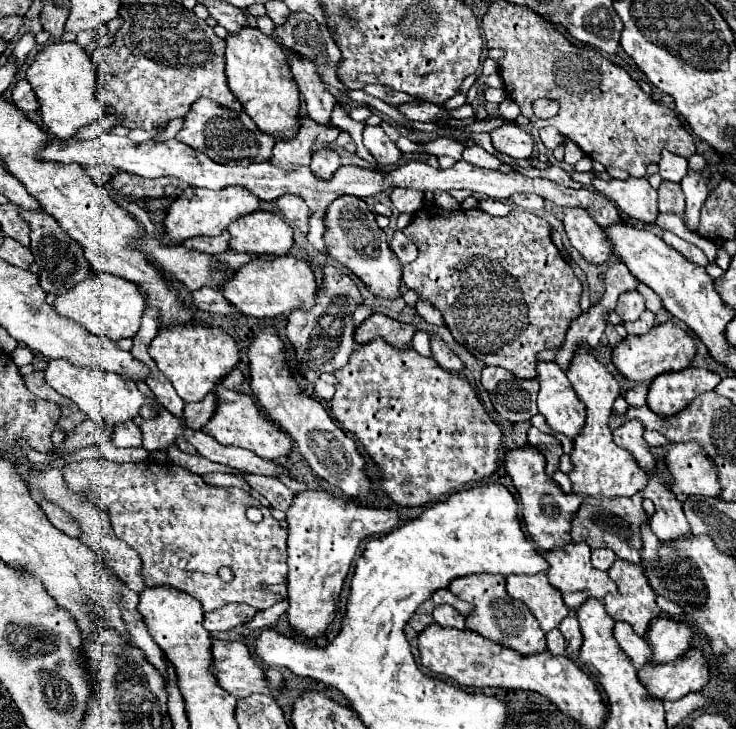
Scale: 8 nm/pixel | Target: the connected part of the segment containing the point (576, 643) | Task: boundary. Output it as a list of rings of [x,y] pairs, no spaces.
[[[567,615],[567,617],[561,621],[559,631],[563,633],[563,637],[565,637],[565,641],[567,641],[567,653],[577,653],[579,647],[581,647],[581,641],[583,641],[577,619],[575,619],[573,615]]]

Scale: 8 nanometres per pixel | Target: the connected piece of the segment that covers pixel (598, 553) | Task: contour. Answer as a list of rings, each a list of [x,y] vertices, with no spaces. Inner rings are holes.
[[[593,549],[591,561],[593,561],[593,567],[607,571],[611,567],[611,563],[615,561],[615,555],[611,553],[611,549]]]

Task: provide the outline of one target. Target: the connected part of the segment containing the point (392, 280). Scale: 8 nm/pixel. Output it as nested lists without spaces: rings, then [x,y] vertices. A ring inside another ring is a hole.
[[[353,195],[337,197],[333,203],[329,203],[327,213],[323,217],[323,225],[325,225],[323,241],[327,245],[329,257],[343,263],[357,277],[361,277],[361,281],[367,285],[371,293],[385,299],[393,299],[399,295],[401,263],[397,255],[389,249],[383,229],[379,229],[375,223],[375,213],[363,199]]]

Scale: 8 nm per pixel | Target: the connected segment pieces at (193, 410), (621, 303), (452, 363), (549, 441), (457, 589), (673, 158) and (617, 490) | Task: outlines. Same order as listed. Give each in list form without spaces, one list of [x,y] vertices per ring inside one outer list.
[[[209,393],[205,397],[205,401],[187,403],[185,409],[183,409],[183,421],[185,421],[185,425],[191,427],[191,429],[201,429],[211,419],[211,415],[215,411],[215,405],[217,405],[215,393]]]
[[[627,291],[619,297],[617,301],[617,309],[615,313],[623,319],[623,321],[635,321],[641,313],[645,311],[645,303],[643,297],[637,291]]]
[[[431,335],[431,353],[433,353],[433,359],[447,371],[457,371],[461,373],[463,371],[463,363],[461,359],[449,349],[449,345],[439,337],[439,335]]]
[[[531,427],[527,431],[527,443],[537,447],[545,455],[545,459],[547,459],[547,475],[553,477],[559,471],[559,457],[563,455],[559,439],[541,433],[537,427]]]
[[[469,575],[469,577],[457,577],[451,581],[449,591],[457,595],[459,599],[473,605],[473,611],[465,615],[465,629],[475,631],[481,637],[499,643],[507,649],[513,649],[521,655],[535,655],[547,649],[545,645],[545,633],[537,625],[537,619],[529,613],[527,605],[523,601],[517,601],[509,597],[505,591],[505,577],[501,575]]]
[[[661,153],[661,161],[659,161],[659,175],[663,179],[669,179],[669,181],[681,181],[685,175],[687,175],[687,159],[677,155],[677,153]]]
[[[583,343],[579,345],[577,353],[573,355],[573,361],[567,367],[567,377],[577,393],[577,397],[585,403],[585,425],[581,435],[575,439],[575,449],[571,453],[571,461],[575,465],[575,471],[569,473],[569,479],[573,481],[573,493],[579,497],[629,497],[641,491],[649,477],[643,469],[639,469],[637,461],[633,461],[633,455],[627,449],[619,449],[613,441],[609,417],[615,399],[621,395],[621,387],[617,379],[607,371],[603,363],[599,363],[593,355],[593,349]]]

